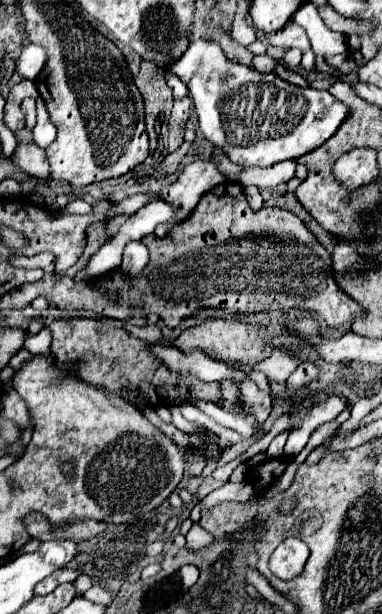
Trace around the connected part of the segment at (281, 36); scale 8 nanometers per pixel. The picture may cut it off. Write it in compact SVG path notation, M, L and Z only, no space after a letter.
M287 23L283 29L279 31L273 31L273 33L267 33L267 43L273 45L273 47L281 47L281 49L301 49L301 51L307 51L311 49L309 45L309 39L307 39L307 33L303 27L295 25L295 23Z

